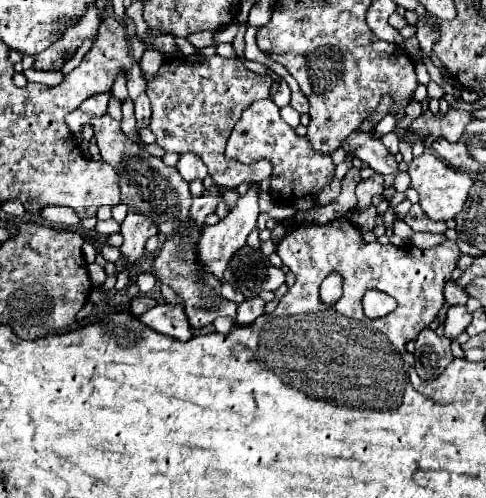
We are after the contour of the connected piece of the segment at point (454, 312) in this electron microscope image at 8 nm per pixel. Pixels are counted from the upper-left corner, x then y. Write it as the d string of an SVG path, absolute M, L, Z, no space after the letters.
M456 305L448 309L446 321L444 321L444 337L456 339L470 323L470 313L466 311L464 305Z

